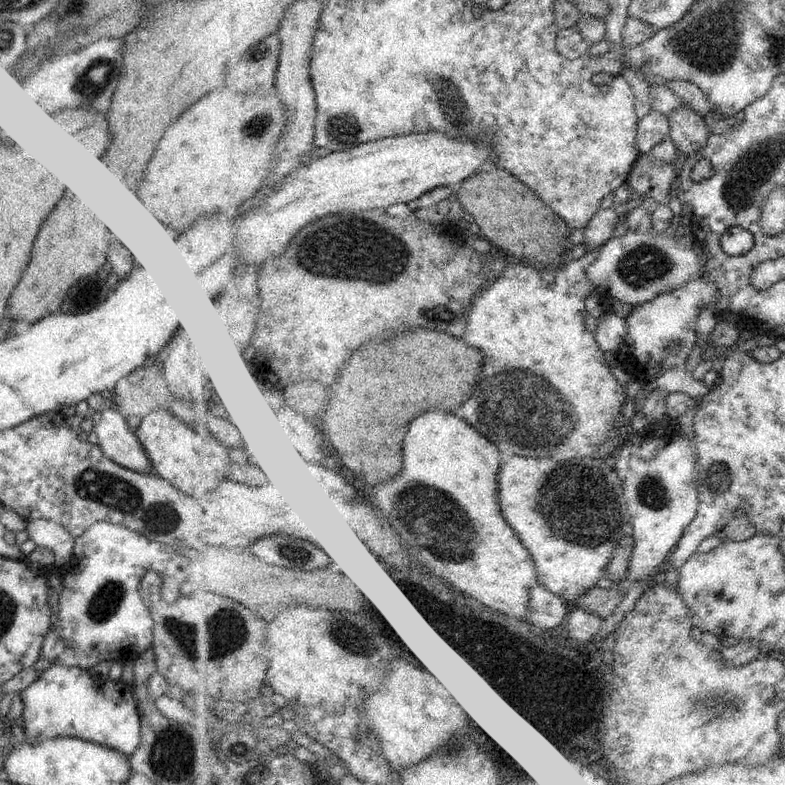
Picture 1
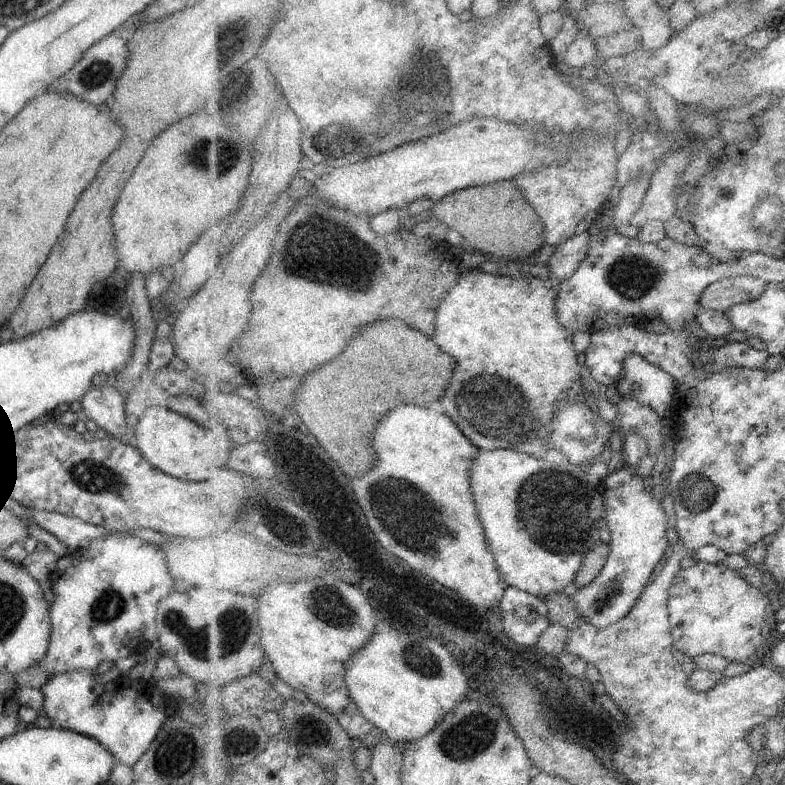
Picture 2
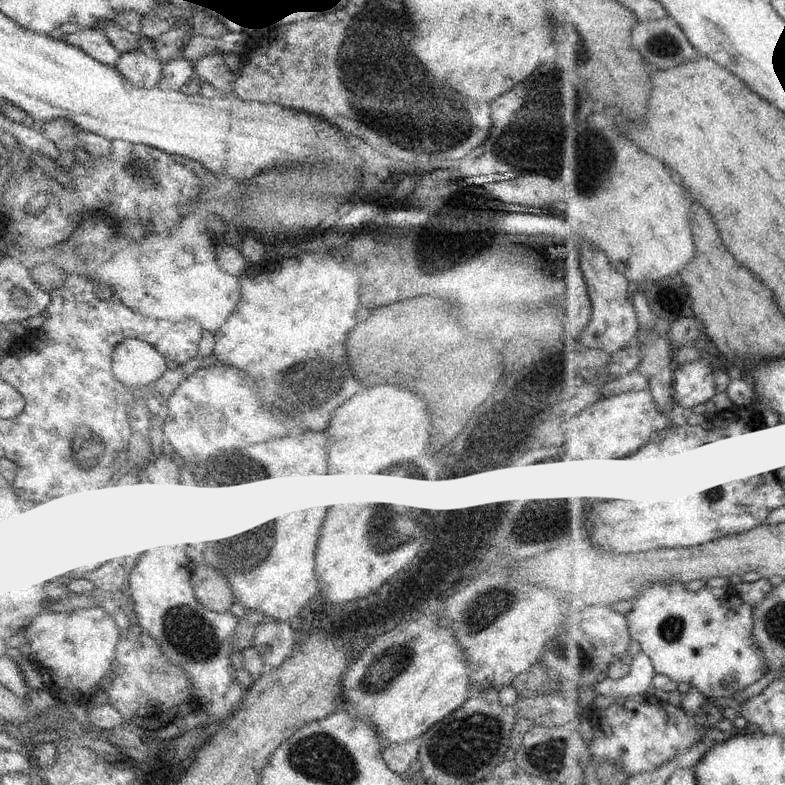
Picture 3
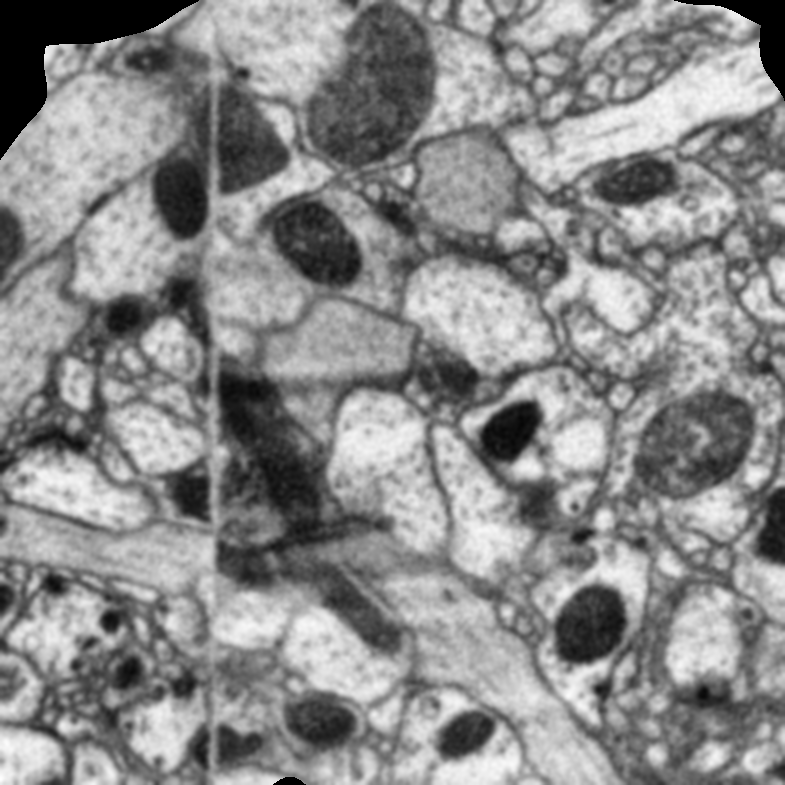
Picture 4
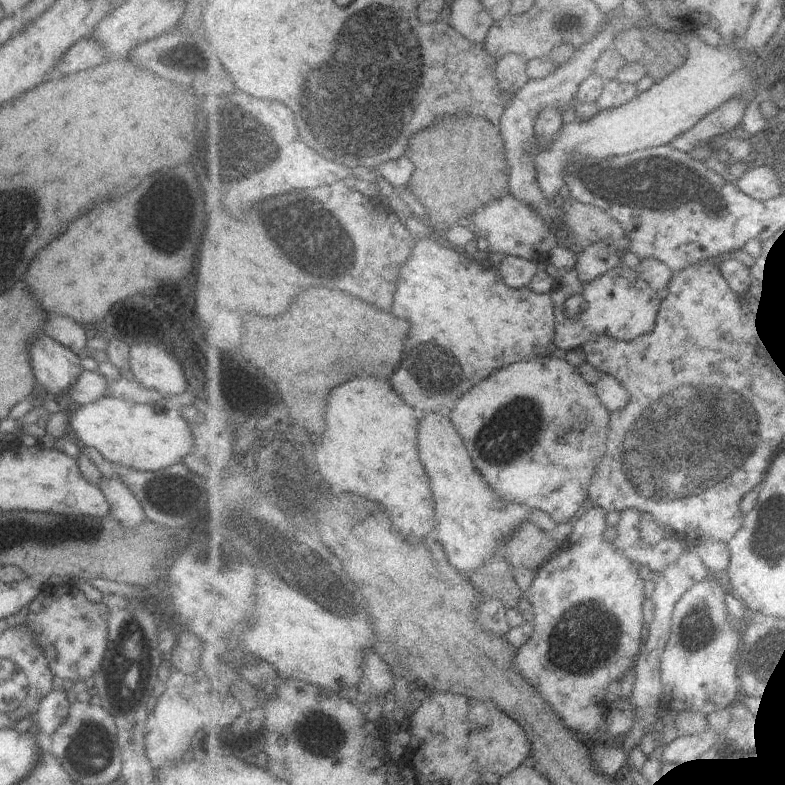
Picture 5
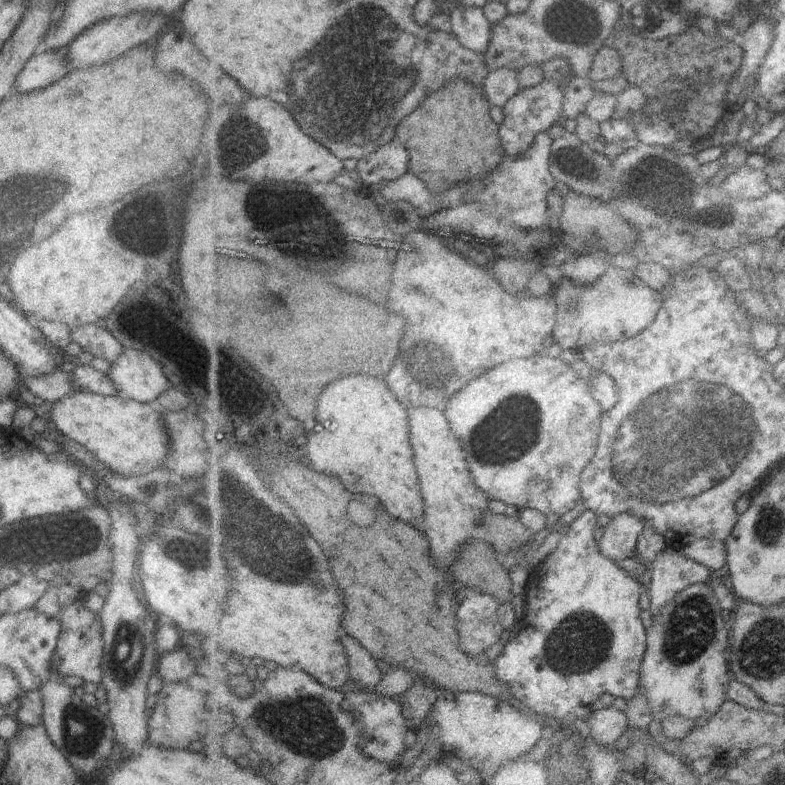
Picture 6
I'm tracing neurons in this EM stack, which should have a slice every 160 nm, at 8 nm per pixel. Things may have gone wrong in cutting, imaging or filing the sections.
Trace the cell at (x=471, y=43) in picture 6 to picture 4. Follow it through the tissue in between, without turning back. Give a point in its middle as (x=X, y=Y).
(x=474, y=13)

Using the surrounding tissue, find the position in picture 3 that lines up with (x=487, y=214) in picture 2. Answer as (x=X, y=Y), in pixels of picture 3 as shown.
(x=296, y=204)

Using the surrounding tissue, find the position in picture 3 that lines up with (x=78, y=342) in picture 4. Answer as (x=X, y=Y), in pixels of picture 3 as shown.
(x=705, y=333)

